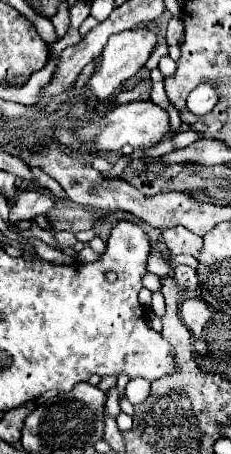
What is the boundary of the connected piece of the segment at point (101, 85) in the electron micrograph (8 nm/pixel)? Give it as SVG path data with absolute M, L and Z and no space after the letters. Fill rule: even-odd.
M155 22L113 34L103 50L103 64L99 68L95 68L95 72L87 80L87 86L91 86L91 90L93 90L93 96L97 100L111 98L125 80L129 80L139 68L145 66L145 62L149 60L149 56L153 54L155 46L157 46L157 38L159 38L159 26Z

